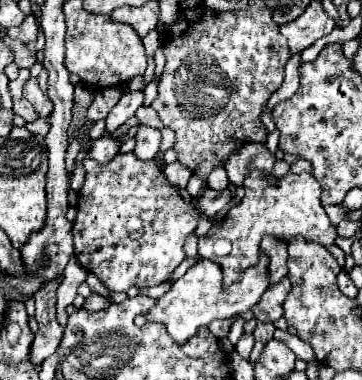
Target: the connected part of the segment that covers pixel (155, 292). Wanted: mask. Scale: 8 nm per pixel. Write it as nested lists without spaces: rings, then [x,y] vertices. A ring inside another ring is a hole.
[[[168,281],[165,283],[161,283],[157,286],[154,287],[141,287],[139,288],[139,292],[142,294],[145,294],[149,297],[152,298],[159,298],[161,297],[163,294],[165,294],[165,292],[167,292],[167,290],[169,290],[169,288],[171,287],[172,282]]]

